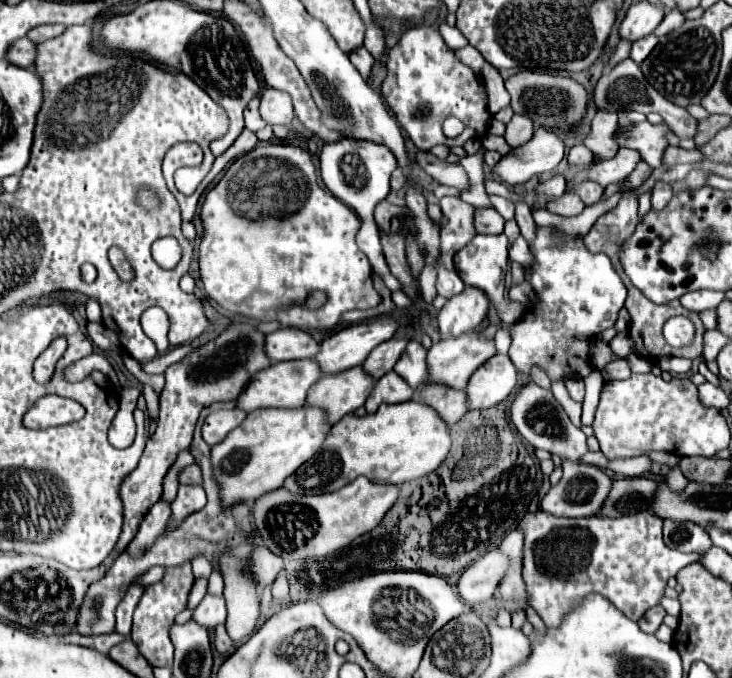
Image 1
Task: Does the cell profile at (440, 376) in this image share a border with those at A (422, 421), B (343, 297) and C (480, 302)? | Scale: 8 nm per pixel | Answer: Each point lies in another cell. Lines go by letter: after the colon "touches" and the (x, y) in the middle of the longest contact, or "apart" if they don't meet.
A: apart
B: apart
C: touches (460, 335)

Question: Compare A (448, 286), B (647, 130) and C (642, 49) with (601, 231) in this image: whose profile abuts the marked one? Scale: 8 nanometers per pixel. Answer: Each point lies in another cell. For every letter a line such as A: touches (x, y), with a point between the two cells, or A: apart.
A: apart
B: touches (647, 164)
C: apart

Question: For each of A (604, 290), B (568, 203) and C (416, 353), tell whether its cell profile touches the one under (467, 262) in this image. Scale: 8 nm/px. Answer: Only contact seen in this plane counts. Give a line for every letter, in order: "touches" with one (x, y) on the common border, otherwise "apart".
A: touches (517, 320)
B: apart
C: apart

